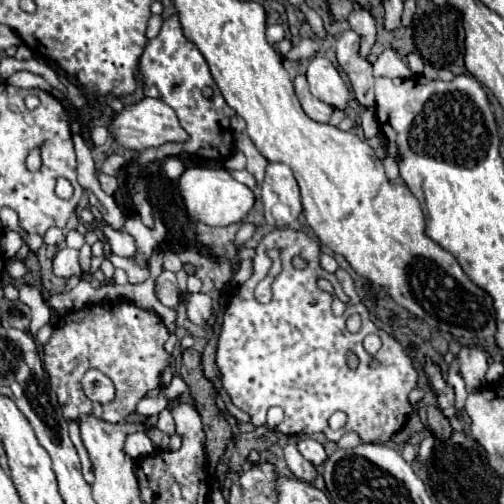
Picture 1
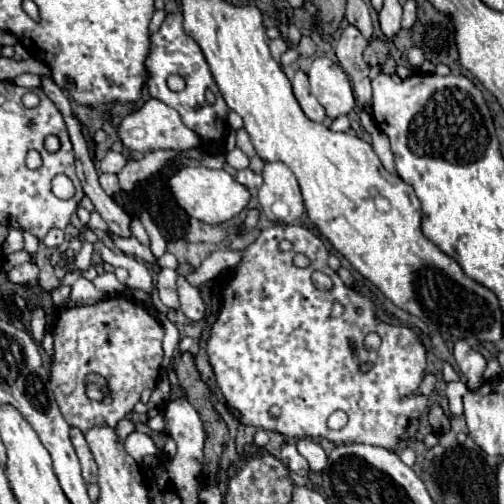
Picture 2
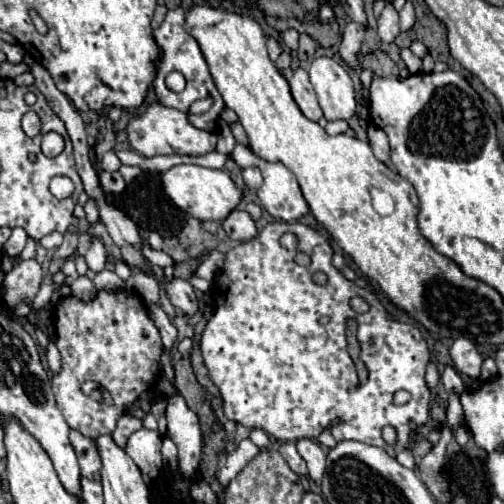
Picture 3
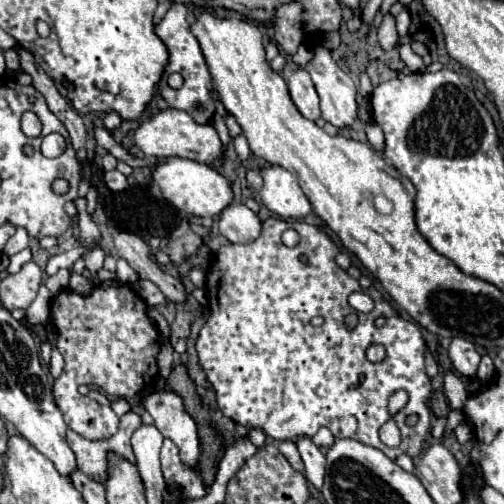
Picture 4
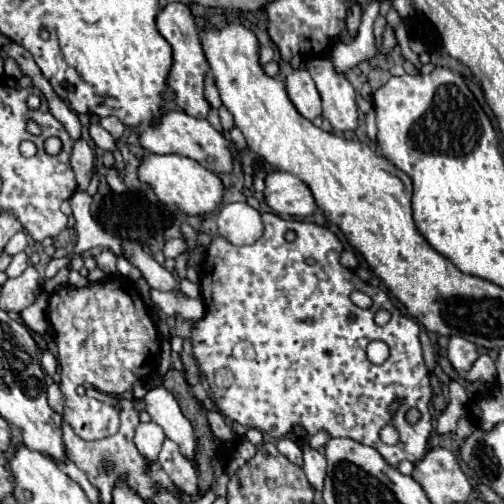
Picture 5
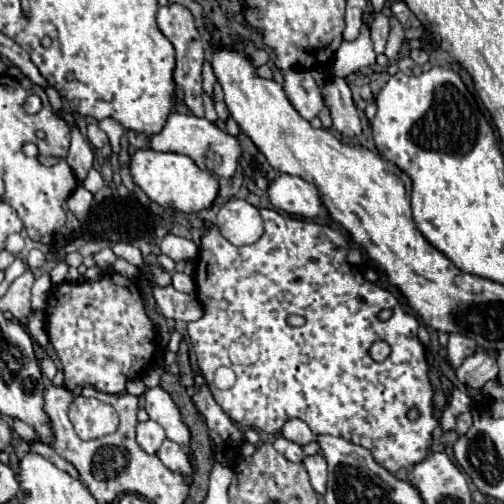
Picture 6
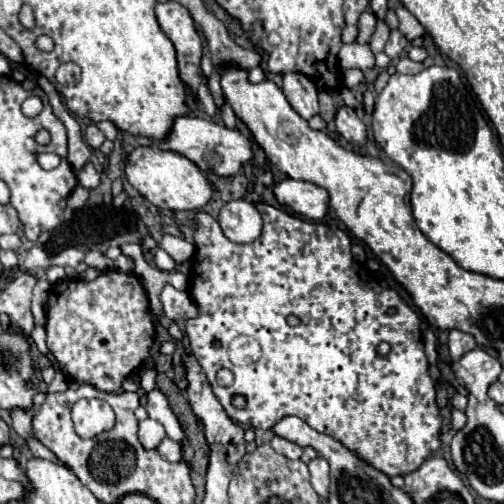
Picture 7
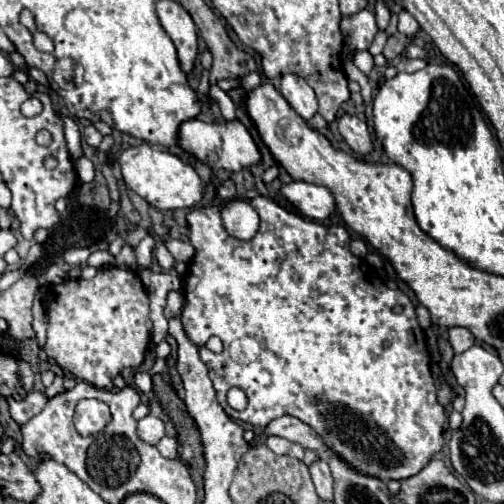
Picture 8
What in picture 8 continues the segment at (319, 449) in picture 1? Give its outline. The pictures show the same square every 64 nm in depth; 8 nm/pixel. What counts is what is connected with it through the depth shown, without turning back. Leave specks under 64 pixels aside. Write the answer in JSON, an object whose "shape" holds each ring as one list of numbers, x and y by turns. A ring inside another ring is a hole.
{"shape":[[316,460,310,464,310,474,312,474,312,482,316,486,316,492,322,500,332,500,332,474,330,468,324,460]]}

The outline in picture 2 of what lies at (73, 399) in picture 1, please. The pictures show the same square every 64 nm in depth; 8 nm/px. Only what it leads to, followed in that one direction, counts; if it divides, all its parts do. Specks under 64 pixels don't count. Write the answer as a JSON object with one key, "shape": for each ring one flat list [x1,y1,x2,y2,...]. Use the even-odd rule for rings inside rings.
{"shape":[[114,296,114,298,104,298,92,306,76,306,76,308,66,308,60,312,58,324,52,332,54,336,54,356,50,360,50,384,52,392,56,396,56,402,60,406,62,416,70,426,80,428,82,432,90,430,92,426,116,426,140,400,142,392,146,388,154,388,160,368,162,368,162,338,164,338,164,328,162,324,150,316,146,308,136,304,134,300,126,296],[90,372,98,372,108,380,108,386,112,390,112,402,110,404,100,404,100,402,90,402,84,394,84,378]]}

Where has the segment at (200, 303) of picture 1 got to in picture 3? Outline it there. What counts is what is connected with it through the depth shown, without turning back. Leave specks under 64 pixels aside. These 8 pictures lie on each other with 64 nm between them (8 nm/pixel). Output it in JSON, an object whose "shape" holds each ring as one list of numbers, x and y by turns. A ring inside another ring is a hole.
{"shape":[[174,278,170,284,164,284,164,290,170,298,170,302,182,310,184,314,192,316,198,312,198,298,196,298,196,290,188,280,182,278]]}

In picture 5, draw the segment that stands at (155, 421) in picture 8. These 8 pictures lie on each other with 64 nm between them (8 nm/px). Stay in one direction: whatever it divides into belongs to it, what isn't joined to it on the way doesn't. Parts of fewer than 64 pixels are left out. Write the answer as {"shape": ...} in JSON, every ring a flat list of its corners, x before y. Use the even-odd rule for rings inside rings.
{"shape":[[148,422,148,424,140,424,136,428,136,436,134,436,134,444,138,448,138,452,142,454,142,458,152,464,158,460,158,452,162,448,162,442,164,442,164,432,158,424,154,422]]}

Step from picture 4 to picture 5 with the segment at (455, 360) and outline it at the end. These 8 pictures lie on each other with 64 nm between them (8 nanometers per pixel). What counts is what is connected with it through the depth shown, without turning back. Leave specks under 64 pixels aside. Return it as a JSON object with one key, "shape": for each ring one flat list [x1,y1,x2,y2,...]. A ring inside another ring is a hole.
{"shape":[[452,336,450,344,448,344,448,360,452,362,454,370,458,372,468,372,468,368,472,368,472,364,476,362,476,346,462,338,462,336]]}

